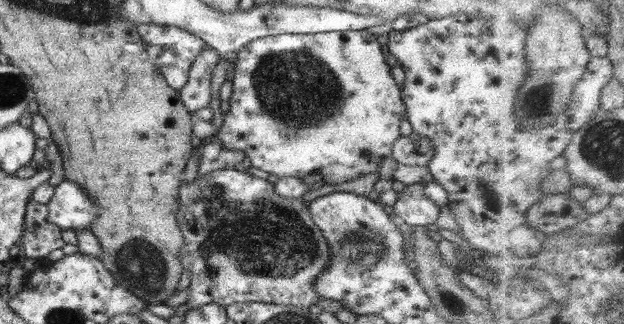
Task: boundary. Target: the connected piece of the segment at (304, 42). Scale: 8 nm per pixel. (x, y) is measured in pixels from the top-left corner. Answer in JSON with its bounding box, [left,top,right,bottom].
[215,30,406,184]

